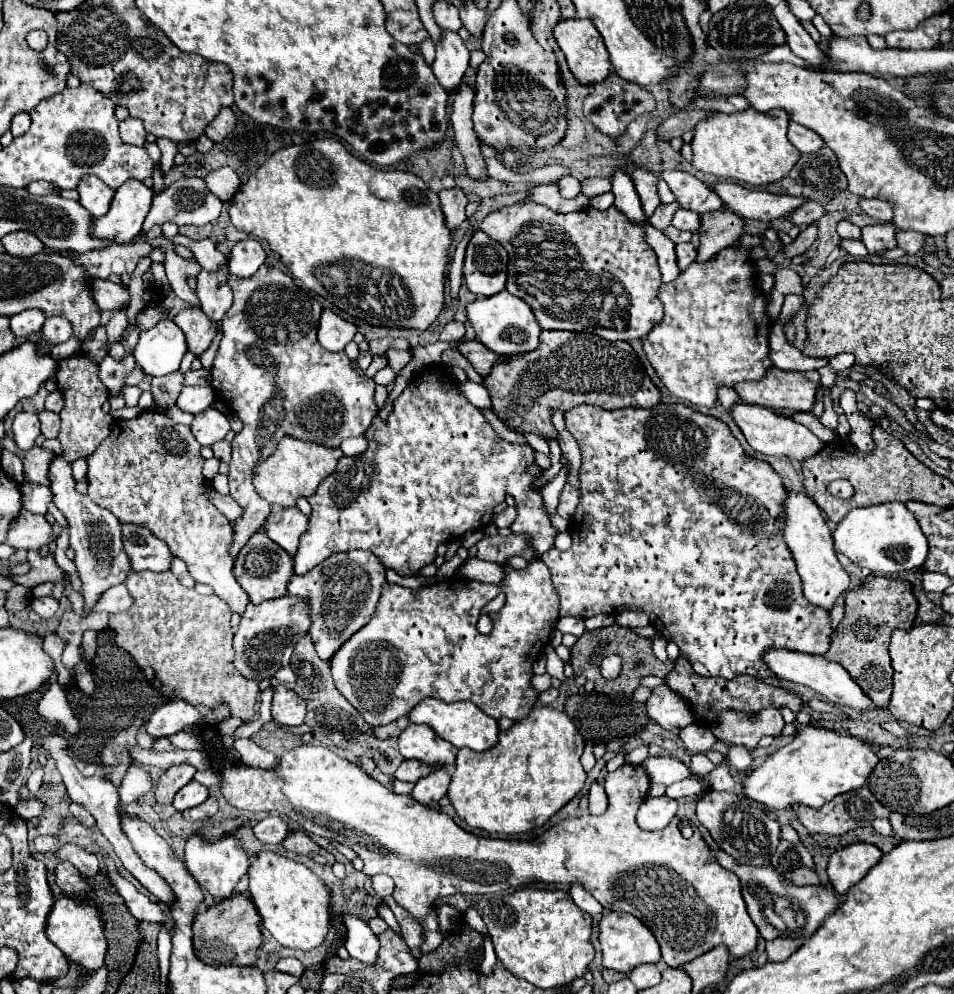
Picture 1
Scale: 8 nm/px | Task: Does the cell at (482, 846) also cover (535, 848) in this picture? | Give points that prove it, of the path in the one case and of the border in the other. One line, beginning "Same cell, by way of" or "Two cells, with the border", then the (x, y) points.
Same cell, by way of (504, 856)

